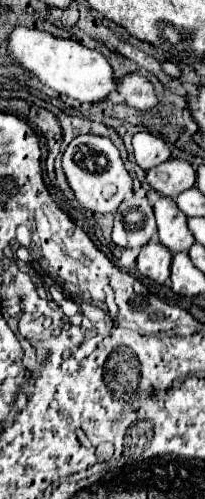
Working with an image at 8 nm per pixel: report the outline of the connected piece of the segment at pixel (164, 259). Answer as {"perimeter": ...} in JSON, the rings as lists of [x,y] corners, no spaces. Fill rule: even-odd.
{"perimeter":[[[147,242],[137,258],[137,268],[143,276],[163,284],[169,278],[171,258],[173,254],[165,246],[161,246],[159,242]]]}

